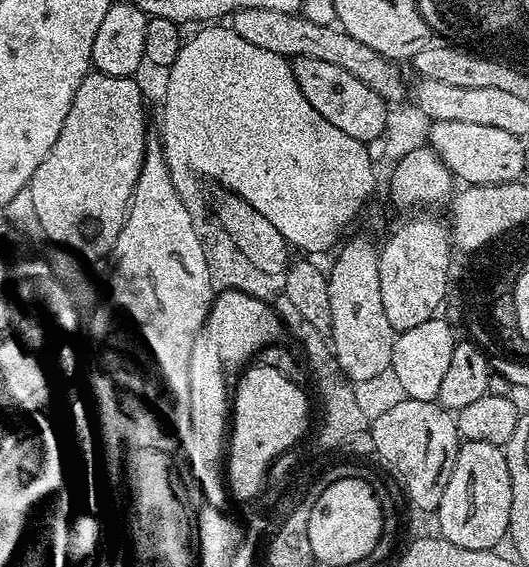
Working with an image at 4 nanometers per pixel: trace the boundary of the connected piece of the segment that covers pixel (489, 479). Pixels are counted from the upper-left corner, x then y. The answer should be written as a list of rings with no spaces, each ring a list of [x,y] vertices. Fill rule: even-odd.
[[[465,441],[458,452],[450,484],[446,484],[446,493],[442,495],[439,533],[458,548],[490,550],[499,547],[499,542],[503,538],[505,541],[508,534],[511,499],[507,453],[494,444]]]

